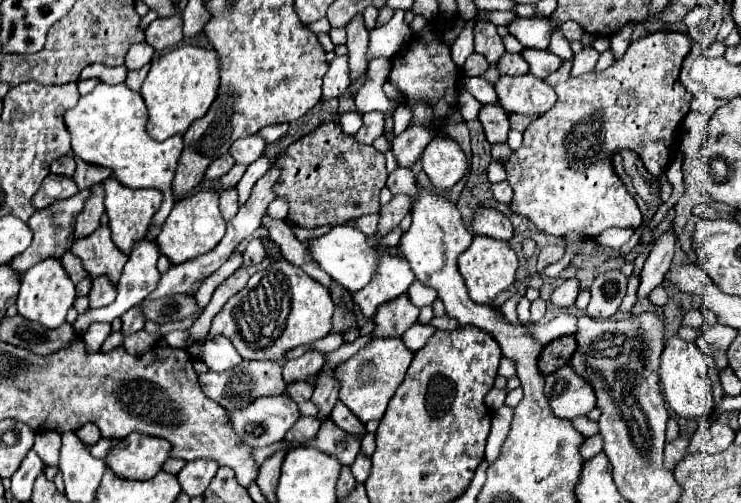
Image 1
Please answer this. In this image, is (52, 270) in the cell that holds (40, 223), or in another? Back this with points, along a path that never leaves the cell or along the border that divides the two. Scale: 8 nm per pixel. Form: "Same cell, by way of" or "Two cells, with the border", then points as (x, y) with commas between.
Two cells, with the border (21, 275), (24, 274), (24, 272), (27, 272), (30, 268), (32, 268), (32, 266), (39, 264), (42, 260), (46, 260), (46, 258), (61, 258)

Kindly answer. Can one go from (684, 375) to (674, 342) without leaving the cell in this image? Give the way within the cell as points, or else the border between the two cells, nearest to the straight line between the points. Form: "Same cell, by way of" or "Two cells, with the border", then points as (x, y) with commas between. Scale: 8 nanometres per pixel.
Same cell, by way of (684, 374)

